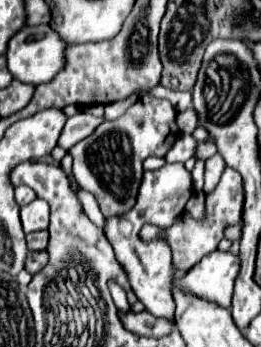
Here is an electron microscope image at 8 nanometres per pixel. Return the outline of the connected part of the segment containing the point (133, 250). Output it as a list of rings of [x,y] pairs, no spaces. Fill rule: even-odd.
[[[167,163],[157,171],[145,171],[137,201],[129,213],[123,213],[121,217],[105,217],[105,237],[113,245],[115,257],[125,269],[133,293],[139,297],[139,301],[145,305],[145,309],[157,317],[173,317],[175,305],[173,305],[173,293],[169,289],[169,269],[173,269],[171,263],[171,251],[165,241],[141,241],[139,229],[145,223],[153,223],[159,227],[169,227],[179,215],[185,211],[185,203],[193,195],[193,181],[191,173],[183,167],[183,163]]]

